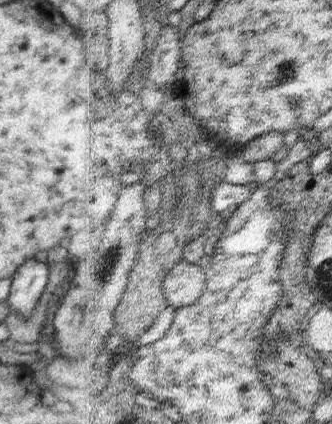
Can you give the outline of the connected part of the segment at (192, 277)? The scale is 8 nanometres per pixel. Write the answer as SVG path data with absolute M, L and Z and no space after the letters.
M187 259L181 261L165 279L164 289L170 305L183 308L195 304L207 291L207 272L200 263L190 263Z

